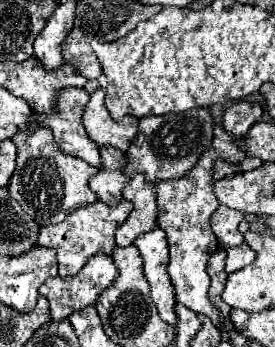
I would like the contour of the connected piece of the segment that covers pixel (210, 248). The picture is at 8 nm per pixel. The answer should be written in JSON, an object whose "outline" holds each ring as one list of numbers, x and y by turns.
{"outline":[[222,126,214,128,214,142,212,146,200,156,198,164,180,180,164,180,158,182,158,226,166,232,168,246,170,246,170,264,168,274,172,278,176,290,176,302,188,306,194,312,206,314,216,326,220,324,220,312,210,304,206,292,210,286,210,276,206,272,206,264,210,256,218,250,216,236,210,228,210,216,220,206,214,198,214,166,216,160,226,160,230,164,240,164,248,158,246,150,240,148,242,138,228,134]]}

